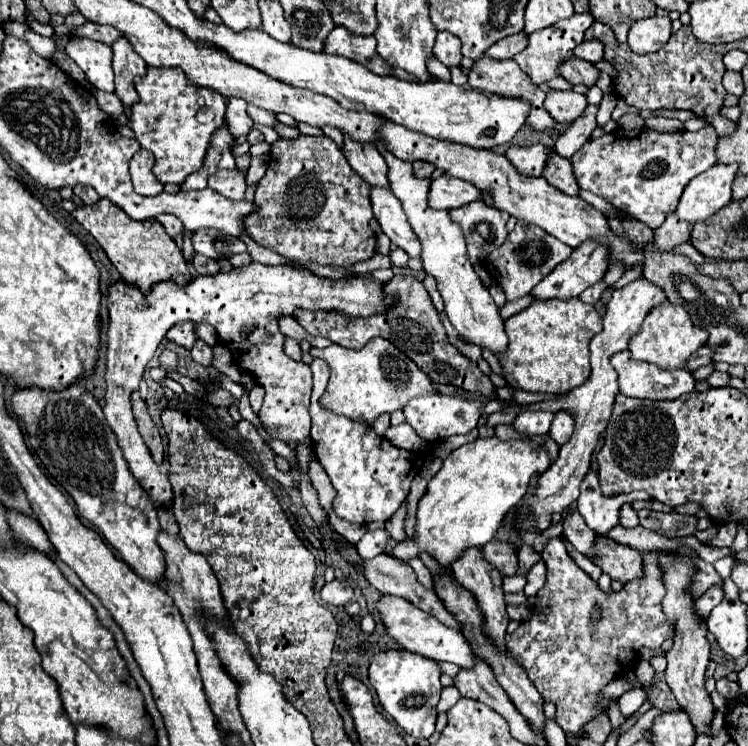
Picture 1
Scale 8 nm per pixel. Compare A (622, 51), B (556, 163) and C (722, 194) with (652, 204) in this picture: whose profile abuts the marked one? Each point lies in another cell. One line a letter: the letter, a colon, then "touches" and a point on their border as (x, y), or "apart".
A: touches (714, 128)
B: touches (574, 175)
C: touches (690, 181)

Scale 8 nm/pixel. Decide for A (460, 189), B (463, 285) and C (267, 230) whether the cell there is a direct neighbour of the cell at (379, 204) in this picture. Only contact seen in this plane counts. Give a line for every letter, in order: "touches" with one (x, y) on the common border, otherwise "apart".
A: apart
B: touches (408, 221)
C: touches (371, 203)

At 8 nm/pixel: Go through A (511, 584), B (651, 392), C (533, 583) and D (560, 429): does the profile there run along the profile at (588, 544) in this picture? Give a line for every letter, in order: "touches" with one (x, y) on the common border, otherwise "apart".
A: apart
B: apart
C: apart
D: apart

